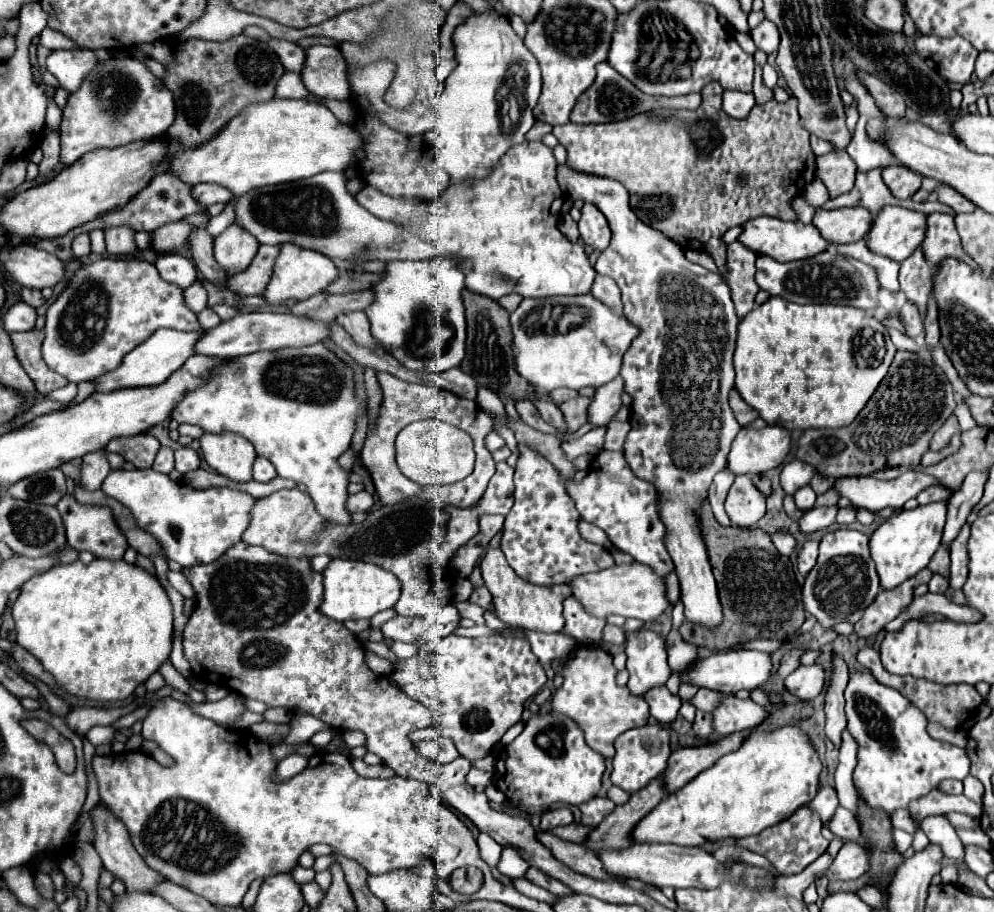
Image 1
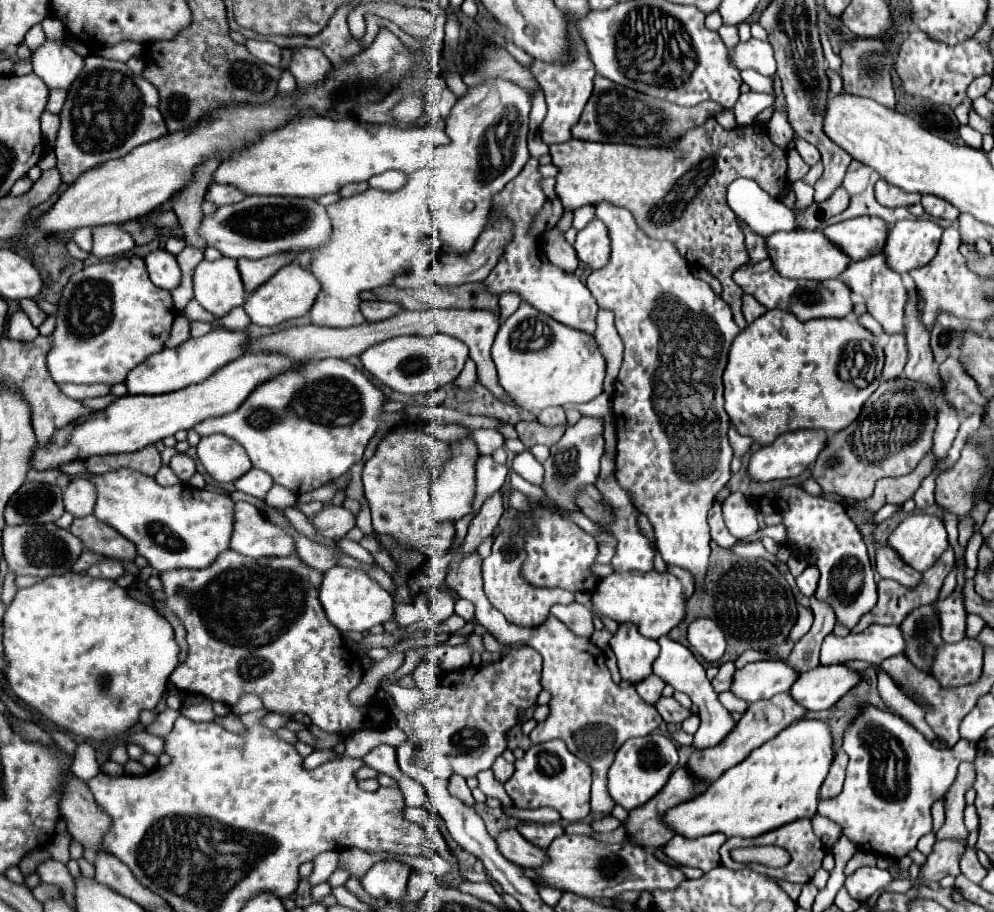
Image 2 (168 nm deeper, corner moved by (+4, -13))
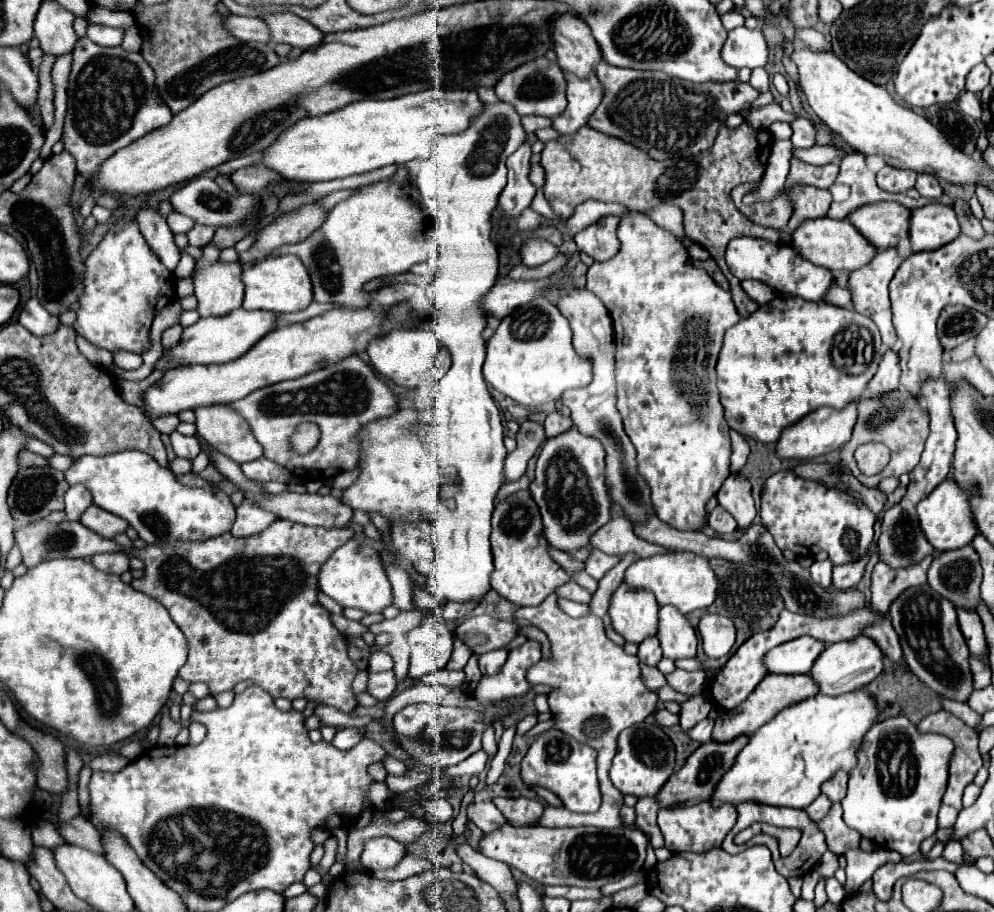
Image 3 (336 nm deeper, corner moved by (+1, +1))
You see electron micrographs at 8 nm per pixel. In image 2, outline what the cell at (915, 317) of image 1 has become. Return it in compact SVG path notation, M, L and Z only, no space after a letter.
M891 334L889 342L885 346L885 368L883 368L883 378L895 378L903 372L905 362L907 362L907 342L905 334Z

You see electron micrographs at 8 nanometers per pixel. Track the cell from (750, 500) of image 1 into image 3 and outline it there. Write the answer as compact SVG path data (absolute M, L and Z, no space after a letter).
M732 474L716 492L718 504L734 516L740 528L748 528L756 518L756 506L752 498L752 484L742 474Z

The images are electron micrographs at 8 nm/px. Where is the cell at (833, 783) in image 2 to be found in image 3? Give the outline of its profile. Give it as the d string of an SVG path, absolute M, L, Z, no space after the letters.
M838 772L834 780L828 780L822 786L822 794L826 794L832 802L840 802L846 796L846 782L848 782L848 776L844 772Z

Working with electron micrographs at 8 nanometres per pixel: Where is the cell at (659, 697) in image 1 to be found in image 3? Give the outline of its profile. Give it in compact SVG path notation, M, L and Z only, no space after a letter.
M656 636L646 638L646 640L640 644L638 658L640 658L640 662L650 664L650 666L656 666L656 664L660 662L660 658L662 658L662 648L660 648L660 642L658 642Z

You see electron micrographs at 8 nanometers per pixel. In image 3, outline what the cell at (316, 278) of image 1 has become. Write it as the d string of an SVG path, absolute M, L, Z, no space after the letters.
M276 256L256 262L252 268L244 268L242 282L246 286L244 308L246 310L270 310L276 314L304 310L312 298L312 284L304 264L296 256Z

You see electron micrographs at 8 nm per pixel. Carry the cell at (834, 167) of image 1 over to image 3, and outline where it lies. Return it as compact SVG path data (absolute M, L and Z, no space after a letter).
M800 186L794 190L796 194L792 194L794 198L794 214L788 222L788 232L792 232L802 220L808 218L822 218L832 202L832 196L828 190L818 190L818 188L808 188L808 186Z

